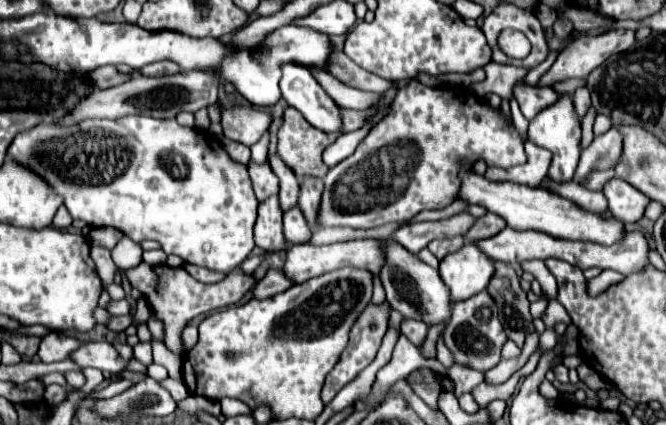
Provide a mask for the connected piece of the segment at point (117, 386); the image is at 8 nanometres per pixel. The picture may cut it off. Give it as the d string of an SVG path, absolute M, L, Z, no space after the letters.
M116 379L109 385L109 387L105 387L105 389L101 389L101 391L93 391L93 393L87 393L85 395L85 399L101 399L101 397L113 397L113 395L117 395L117 393L123 393L125 390L132 386L132 382L127 379Z

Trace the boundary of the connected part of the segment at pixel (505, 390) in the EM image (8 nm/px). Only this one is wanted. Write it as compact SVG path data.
M513 375L513 377L511 377L507 383L503 383L503 385L487 385L487 383L481 383L481 385L477 385L471 393L473 393L475 401L477 401L481 407L485 407L485 405L489 405L493 399L503 399L503 401L511 399L511 395L515 393L517 381L519 381L519 377Z

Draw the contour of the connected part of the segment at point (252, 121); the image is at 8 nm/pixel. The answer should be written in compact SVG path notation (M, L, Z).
M237 105L231 109L221 107L221 125L225 137L243 145L253 145L255 141L259 141L261 135L267 133L271 121L273 115L267 109L255 109L245 105Z

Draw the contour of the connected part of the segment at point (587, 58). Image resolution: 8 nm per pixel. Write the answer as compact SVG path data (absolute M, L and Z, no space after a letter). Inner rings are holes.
M611 29L601 35L585 35L567 45L553 67L541 77L539 85L553 85L555 81L577 77L585 79L607 57L627 51L635 43L635 33L629 29Z

